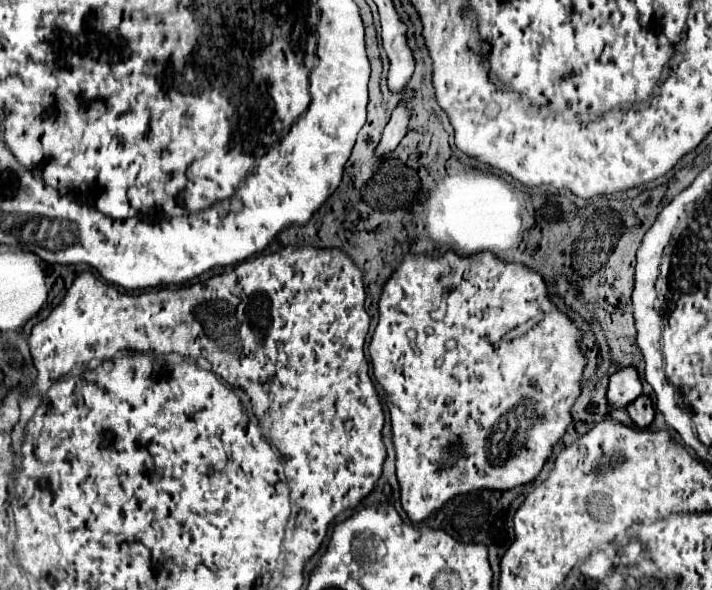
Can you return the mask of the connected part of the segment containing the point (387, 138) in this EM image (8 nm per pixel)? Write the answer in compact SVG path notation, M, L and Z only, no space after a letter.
M399 102L397 108L393 110L391 120L389 120L389 124L385 126L383 136L381 136L381 142L379 142L379 146L377 146L377 156L379 156L379 158L387 156L391 150L397 148L397 144L401 142L401 138L407 134L409 116L411 116L411 110L409 110L407 102Z

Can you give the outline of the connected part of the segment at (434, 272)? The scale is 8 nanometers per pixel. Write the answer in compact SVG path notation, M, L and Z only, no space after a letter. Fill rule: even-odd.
M447 250L441 256L431 254L403 254L399 268L389 276L381 288L379 296L379 324L373 332L369 352L373 362L373 374L377 382L387 392L387 406L393 424L393 444L397 448L397 480L401 486L401 506L411 522L423 522L425 518L439 512L449 500L461 492L475 490L513 490L533 482L543 466L547 464L553 446L563 438L571 418L571 408L581 396L581 378L587 366L587 356L581 350L581 330L575 322L563 314L553 300L549 298L549 288L543 276L521 262L503 262L491 252L479 252L471 256L457 256L453 250ZM539 320L533 328L521 328L525 322Z

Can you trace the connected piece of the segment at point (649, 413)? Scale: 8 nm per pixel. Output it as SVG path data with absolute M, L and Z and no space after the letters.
M639 396L635 398L629 406L627 406L627 412L631 416L631 420L639 426L639 428L647 428L653 418L655 418L655 410L653 410L653 404L649 400L649 396Z

